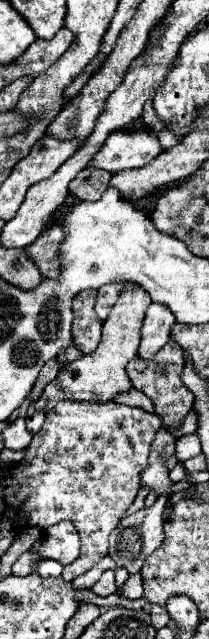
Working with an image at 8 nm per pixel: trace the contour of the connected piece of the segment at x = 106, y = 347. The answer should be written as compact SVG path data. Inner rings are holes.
M134 283L126 291L122 291L120 299L112 307L110 317L104 321L102 339L100 339L96 351L84 355L82 359L68 363L58 373L58 377L46 385L42 397L36 401L36 409L46 413L52 407L56 407L58 401L64 401L64 399L68 399L68 401L88 401L88 403L106 403L106 401L112 401L114 395L128 391L132 385L130 385L130 379L128 379L124 369L126 369L128 361L138 355L140 327L142 327L142 319L144 319L150 303L152 301L150 301L148 293Z

